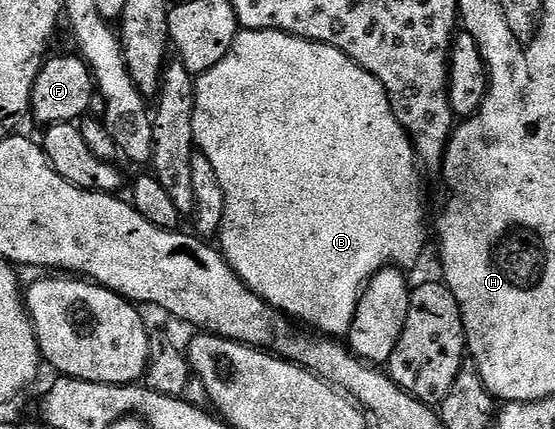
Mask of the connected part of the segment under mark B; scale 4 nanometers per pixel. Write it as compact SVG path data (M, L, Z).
M251 30L237 32L234 46L228 51L226 58L222 58L222 62L218 62L218 66L214 66L210 70L203 72L202 75L195 77L193 138L199 155L207 158L210 166L214 166L214 174L218 174L218 186L222 186L222 194L226 198L226 210L222 214L222 226L218 233L218 241L220 240L218 248L224 257L224 261L234 269L236 277L250 291L258 294L258 298L262 298L271 308L276 309L277 312L291 318L297 325L329 338L347 337L348 331L352 328L352 319L356 317L356 304L360 300L360 293L363 292L365 284L372 279L372 275L389 266L408 270L411 264L419 262L420 255L424 252L424 196L420 193L421 169L418 167L416 151L412 149L412 139L406 134L404 127L394 118L394 112L390 106L384 87L366 70L359 68L349 56L342 54L342 50L338 50L329 44L319 44L313 40L304 40L301 36L291 36L285 32L269 32L267 30L263 32L254 32Z

